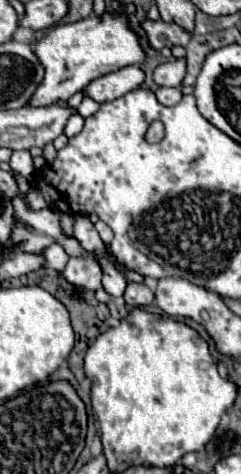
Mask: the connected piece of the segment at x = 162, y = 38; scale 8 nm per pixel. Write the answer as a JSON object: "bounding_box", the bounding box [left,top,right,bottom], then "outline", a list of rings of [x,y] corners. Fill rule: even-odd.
{"bounding_box":[143,20,191,50],"outline":[[[145,20],[143,22],[143,30],[147,34],[147,40],[153,48],[161,50],[161,48],[173,48],[173,46],[187,46],[187,42],[191,40],[191,32],[183,30],[179,24],[175,22],[151,22]]]}

